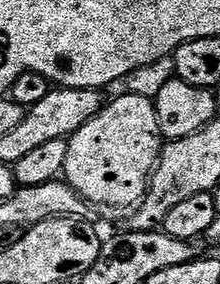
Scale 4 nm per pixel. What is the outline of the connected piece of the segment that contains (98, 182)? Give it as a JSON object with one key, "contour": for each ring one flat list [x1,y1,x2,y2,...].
{"contour":[[131,92,121,95,111,104,109,101,87,124,80,126,80,130,76,130,73,136,69,137,64,180,91,205,107,204,110,208,131,207,130,209,133,209,146,198,148,185,151,183,164,151,164,137,151,97]]}

